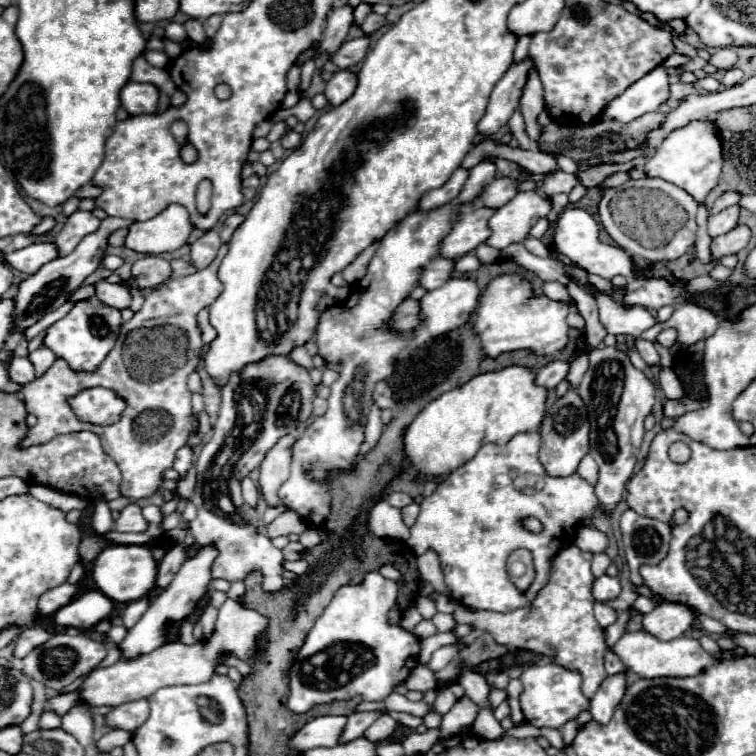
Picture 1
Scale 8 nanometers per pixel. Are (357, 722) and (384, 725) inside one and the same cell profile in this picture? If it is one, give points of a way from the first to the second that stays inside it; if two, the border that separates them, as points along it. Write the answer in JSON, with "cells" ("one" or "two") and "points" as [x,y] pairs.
{"cells":"two","points":[[363,736],[364,731],[382,713]]}

